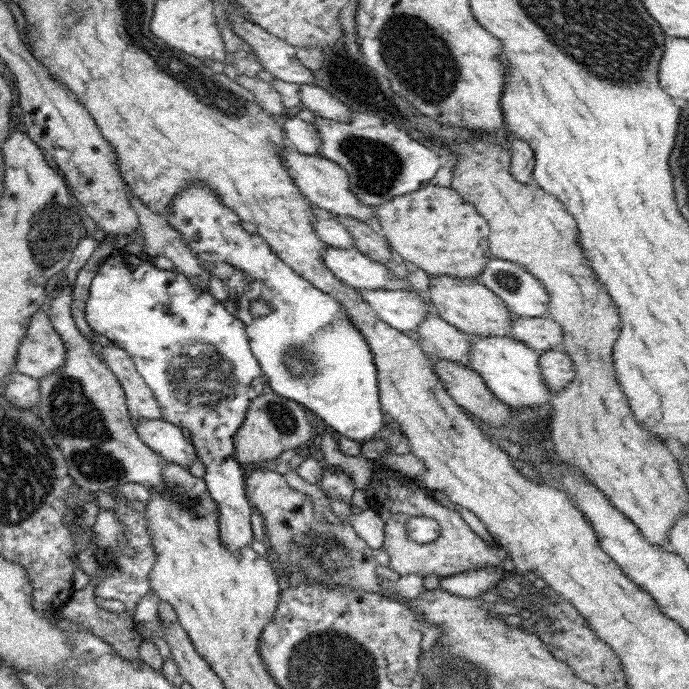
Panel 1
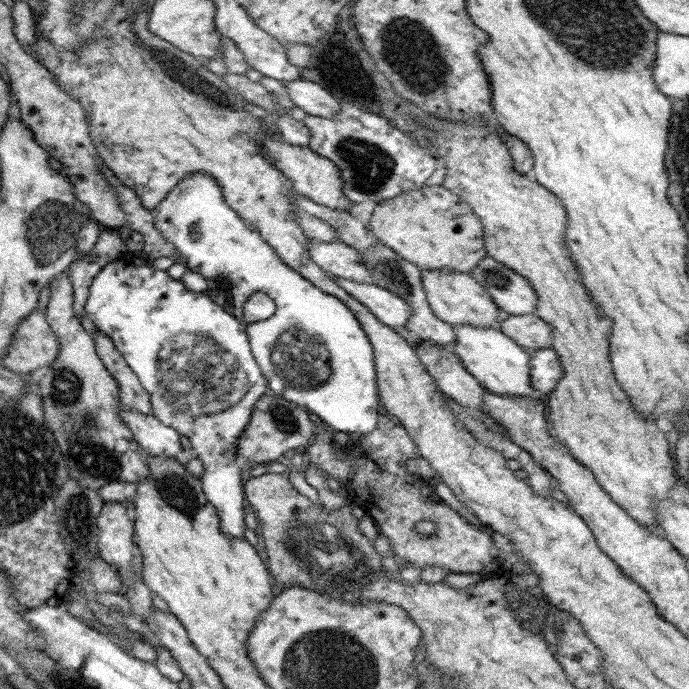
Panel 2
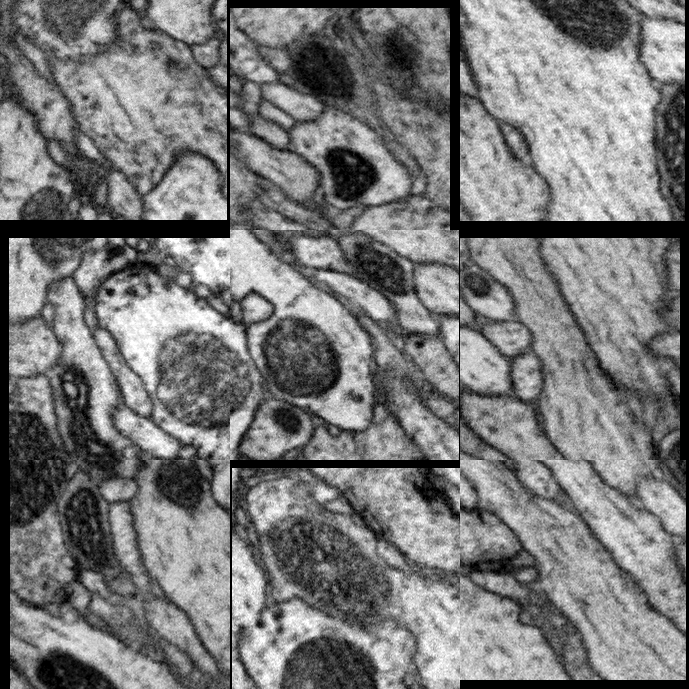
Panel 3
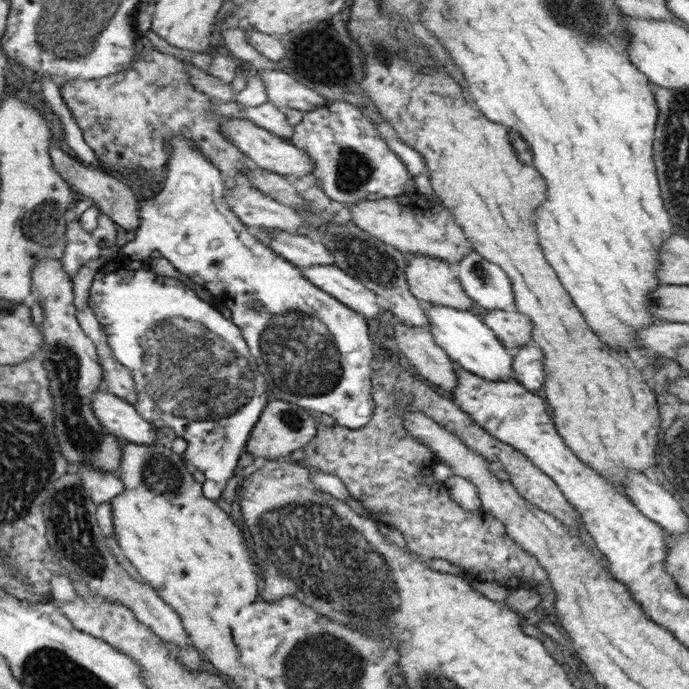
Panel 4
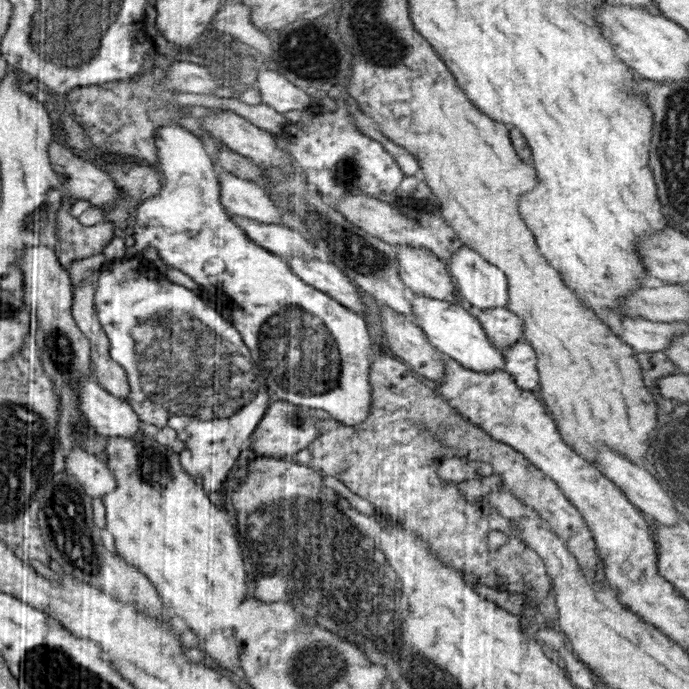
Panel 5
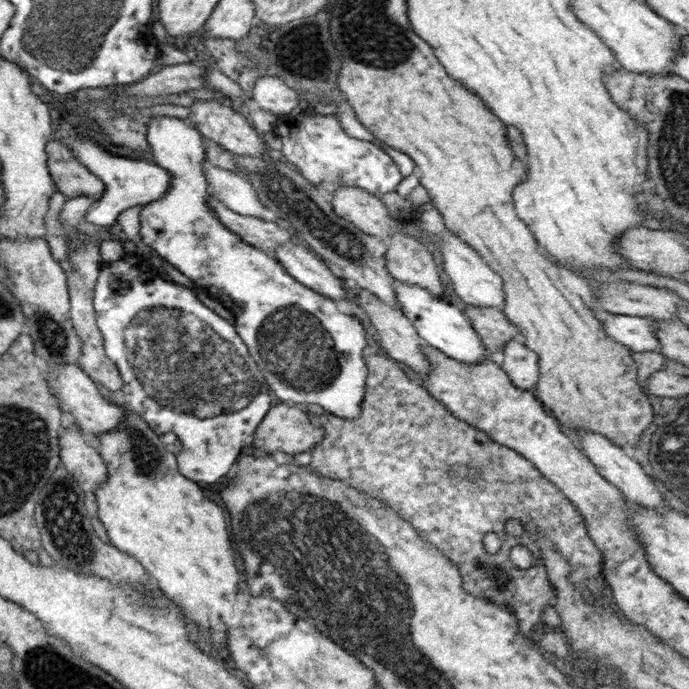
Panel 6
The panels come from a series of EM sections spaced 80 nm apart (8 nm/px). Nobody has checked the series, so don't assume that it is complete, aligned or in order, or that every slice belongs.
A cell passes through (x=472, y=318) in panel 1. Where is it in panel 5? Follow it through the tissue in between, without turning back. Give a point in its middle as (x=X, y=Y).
(x=428, y=275)

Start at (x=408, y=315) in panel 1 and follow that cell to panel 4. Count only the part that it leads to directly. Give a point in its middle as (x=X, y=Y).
(x=331, y=279)

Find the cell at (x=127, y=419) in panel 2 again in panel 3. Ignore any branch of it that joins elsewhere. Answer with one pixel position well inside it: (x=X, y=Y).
(x=152, y=441)

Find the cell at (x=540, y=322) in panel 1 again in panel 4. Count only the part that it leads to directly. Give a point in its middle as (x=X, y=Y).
(x=514, y=329)

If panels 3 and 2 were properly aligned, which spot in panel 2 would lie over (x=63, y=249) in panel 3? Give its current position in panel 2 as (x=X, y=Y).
(x=54, y=241)

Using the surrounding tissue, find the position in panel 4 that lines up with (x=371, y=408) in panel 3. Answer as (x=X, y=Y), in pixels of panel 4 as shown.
(x=372, y=408)

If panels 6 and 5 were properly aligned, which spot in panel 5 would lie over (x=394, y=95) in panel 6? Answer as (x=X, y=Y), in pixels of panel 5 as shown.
(x=394, y=95)

